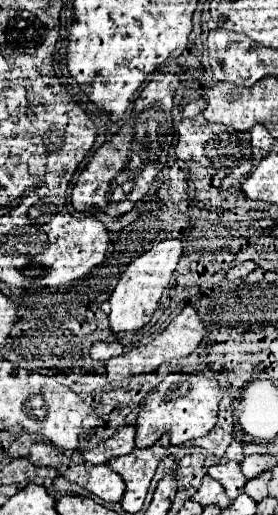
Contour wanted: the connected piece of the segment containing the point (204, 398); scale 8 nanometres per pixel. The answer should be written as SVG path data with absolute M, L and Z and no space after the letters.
M170 373L156 389L146 393L140 403L140 413L136 419L136 447L150 447L160 439L162 433L170 433L172 445L182 445L190 439L206 435L218 421L218 403L222 391L216 379L190 373Z

